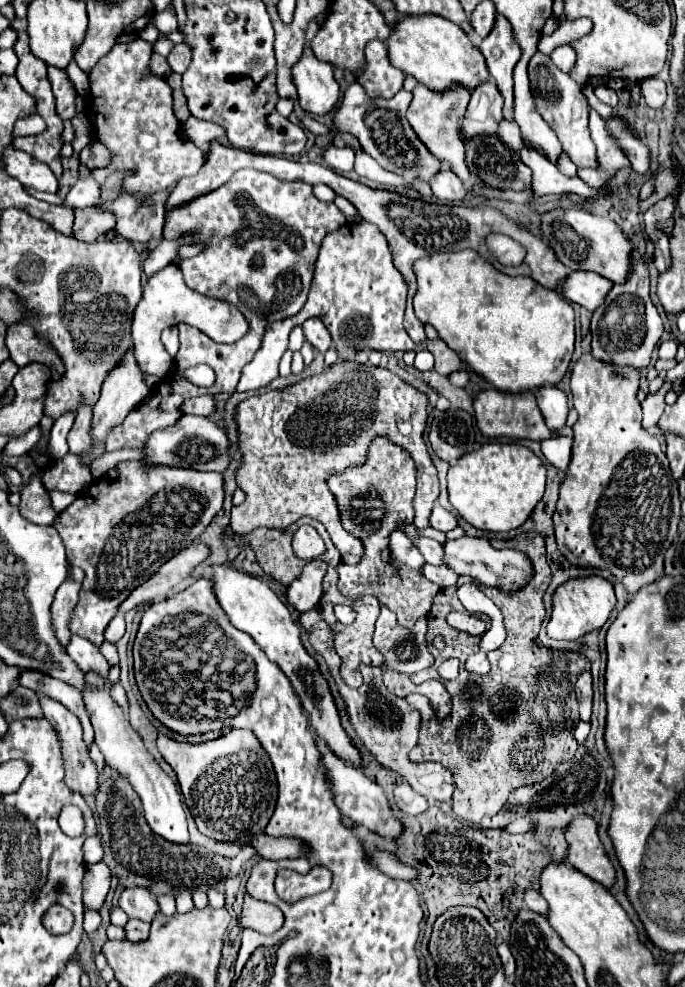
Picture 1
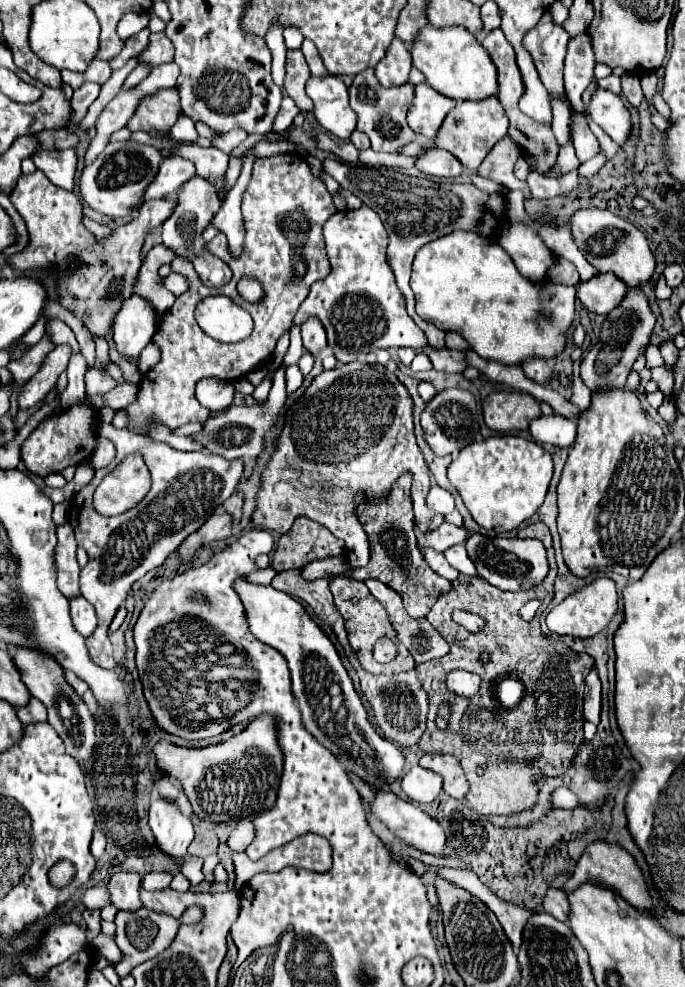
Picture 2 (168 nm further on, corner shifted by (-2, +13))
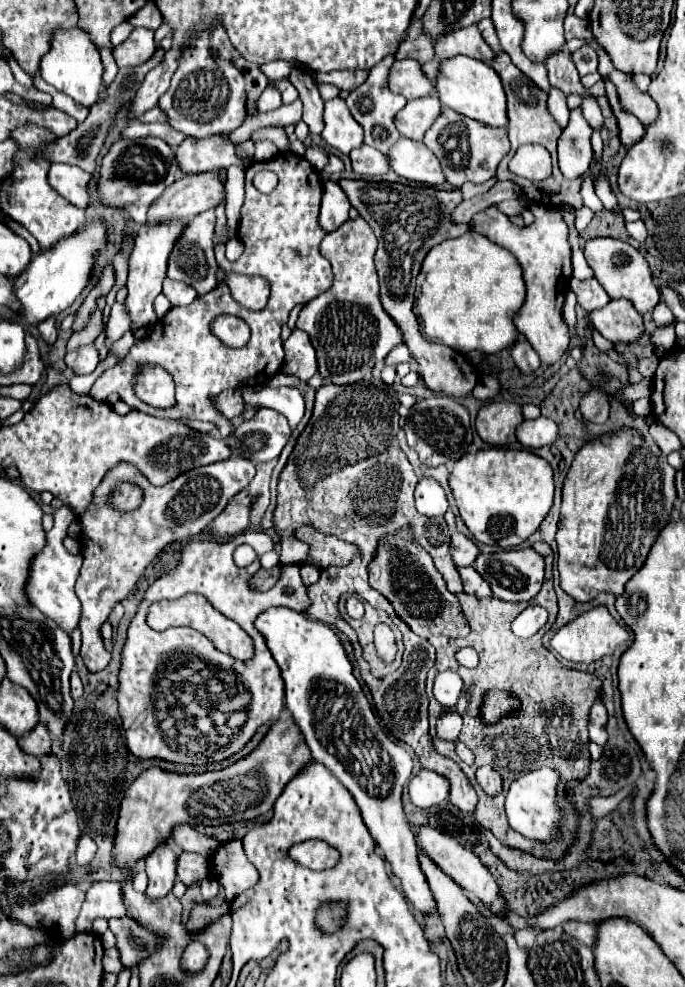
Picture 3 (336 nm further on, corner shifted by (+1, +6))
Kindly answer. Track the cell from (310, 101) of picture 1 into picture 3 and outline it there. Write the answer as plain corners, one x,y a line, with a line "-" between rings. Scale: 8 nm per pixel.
335,97
325,103
325,129
321,133
323,141
343,155
363,145
363,127
351,117
343,99

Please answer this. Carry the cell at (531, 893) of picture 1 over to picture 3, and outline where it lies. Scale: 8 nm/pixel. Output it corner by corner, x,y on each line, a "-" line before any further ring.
567,921
567,923
563,923
563,929
565,929
565,933
569,933
577,941
581,941
583,945
587,945
587,947
595,945
595,933
597,933
595,925
587,925
581,921

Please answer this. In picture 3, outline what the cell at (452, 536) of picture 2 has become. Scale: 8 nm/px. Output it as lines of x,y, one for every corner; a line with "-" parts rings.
453,533
451,535
451,555
453,555
453,561
457,567
467,567
467,565
473,565
475,563
475,557
479,555
479,547
469,539
465,537
463,533

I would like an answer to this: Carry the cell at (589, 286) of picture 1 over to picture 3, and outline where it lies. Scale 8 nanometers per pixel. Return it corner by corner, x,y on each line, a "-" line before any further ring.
611,301
607,309
591,313
591,323
613,345
635,343
645,331
643,319
635,313
631,301

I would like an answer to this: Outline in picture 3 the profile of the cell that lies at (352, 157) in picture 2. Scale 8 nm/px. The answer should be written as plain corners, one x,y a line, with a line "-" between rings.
315,145
315,147
309,147
307,153
305,153
307,161
311,161
311,165
315,165
317,171
321,171
325,165
327,165
327,155

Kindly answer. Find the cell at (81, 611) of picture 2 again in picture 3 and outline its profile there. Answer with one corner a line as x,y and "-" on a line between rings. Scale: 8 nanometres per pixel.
67,507
55,511
55,527
47,533
45,547
31,559
29,577
25,583
25,597
31,601
31,605
35,605
47,617
57,619
63,629
67,629
67,633
71,633
79,623
79,599
75,595
75,581
83,563
83,557
71,555
63,545
63,539
67,537
67,527
75,519
75,515
71,515
69,511
71,509

